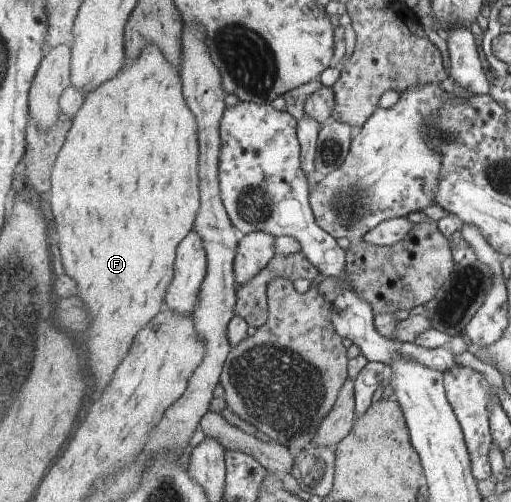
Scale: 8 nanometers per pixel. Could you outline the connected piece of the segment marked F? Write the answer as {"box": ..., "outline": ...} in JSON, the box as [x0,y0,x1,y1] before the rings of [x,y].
{"box":[52,43,201,389],"outline":[[[149,43],[140,57],[127,58],[118,75],[104,82],[98,89],[86,94],[84,105],[80,113],[76,114],[72,133],[68,133],[68,141],[65,141],[64,149],[60,150],[60,161],[56,161],[56,169],[52,175],[52,211],[56,217],[56,229],[60,235],[60,251],[62,251],[62,263],[66,273],[76,279],[80,299],[88,305],[92,323],[88,329],[88,351],[92,361],[92,373],[96,379],[98,389],[106,389],[112,381],[112,375],[127,356],[135,337],[146,327],[164,308],[168,289],[176,277],[177,249],[182,240],[195,227],[196,216],[199,215],[201,204],[201,179],[200,179],[200,131],[199,122],[195,113],[187,103],[183,93],[183,77],[181,70],[168,61],[160,45]]]}

